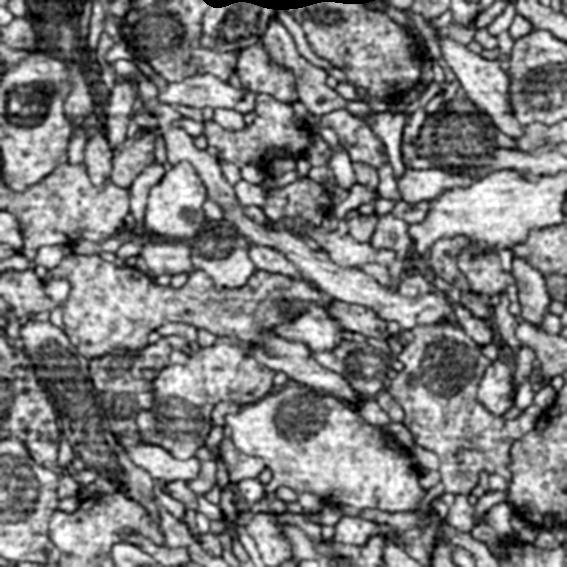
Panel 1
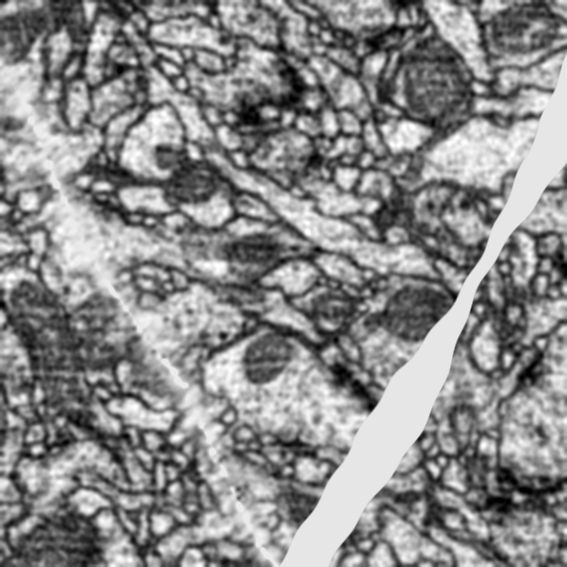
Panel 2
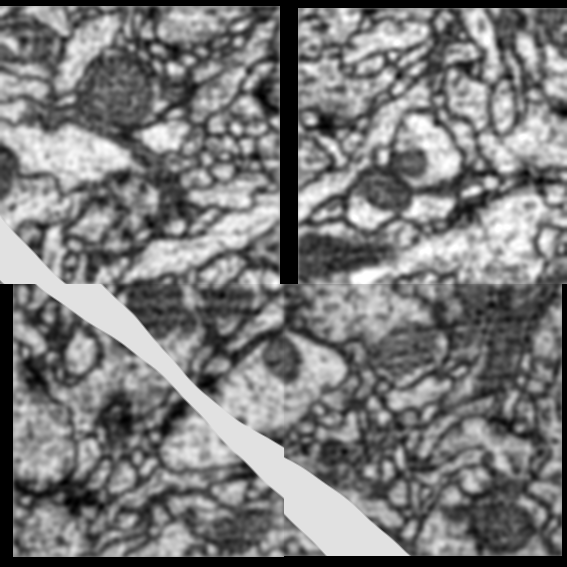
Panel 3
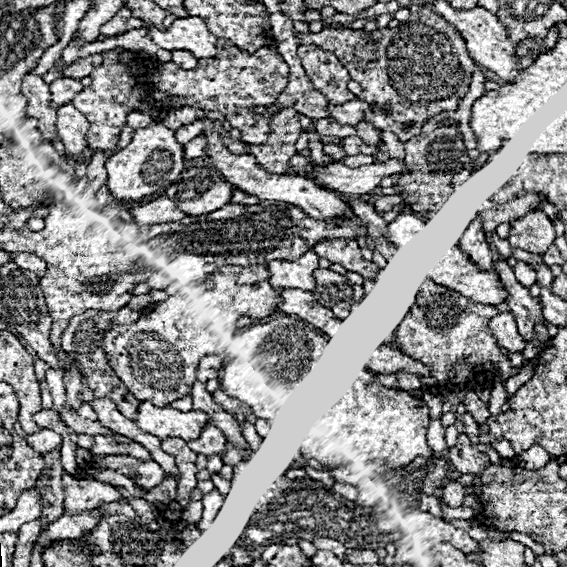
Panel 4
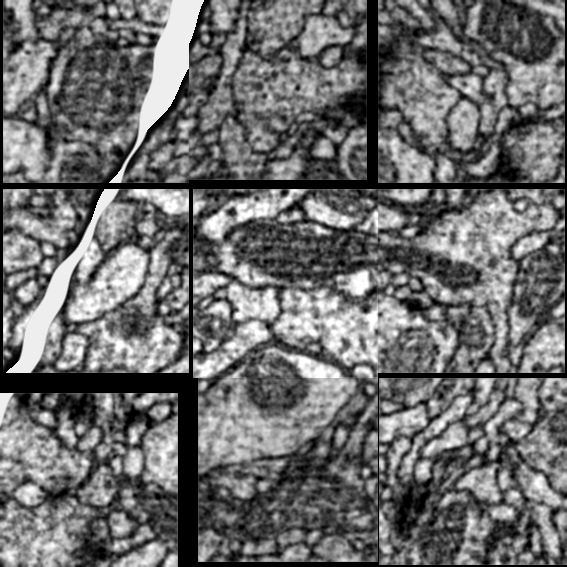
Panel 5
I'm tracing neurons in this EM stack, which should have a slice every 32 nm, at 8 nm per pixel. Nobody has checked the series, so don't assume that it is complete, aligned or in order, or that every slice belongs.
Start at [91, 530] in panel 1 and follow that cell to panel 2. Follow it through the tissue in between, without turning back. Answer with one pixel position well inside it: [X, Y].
[50, 544]

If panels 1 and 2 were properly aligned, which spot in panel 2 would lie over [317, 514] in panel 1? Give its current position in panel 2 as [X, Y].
[276, 453]

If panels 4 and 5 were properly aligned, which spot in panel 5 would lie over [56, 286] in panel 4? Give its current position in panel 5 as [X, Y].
[501, 274]

